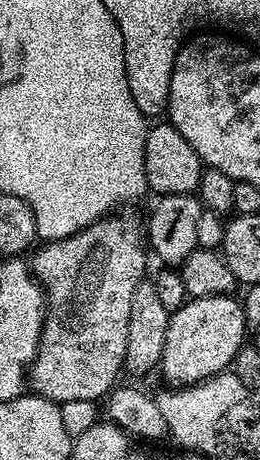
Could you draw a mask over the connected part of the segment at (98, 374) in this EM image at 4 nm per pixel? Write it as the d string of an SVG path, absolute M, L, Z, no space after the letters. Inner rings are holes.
M124 212L100 218L69 238L44 242L41 250L37 249L31 255L33 258L30 258L30 269L37 282L44 287L46 313L40 333L40 347L37 348L36 359L30 367L30 390L31 393L49 398L51 402L67 404L103 399L117 385L116 377L124 370L130 300L134 300L138 284L145 281L144 269L148 266L149 255L146 253L146 238L142 233L141 223L139 226L130 215L120 213Z

